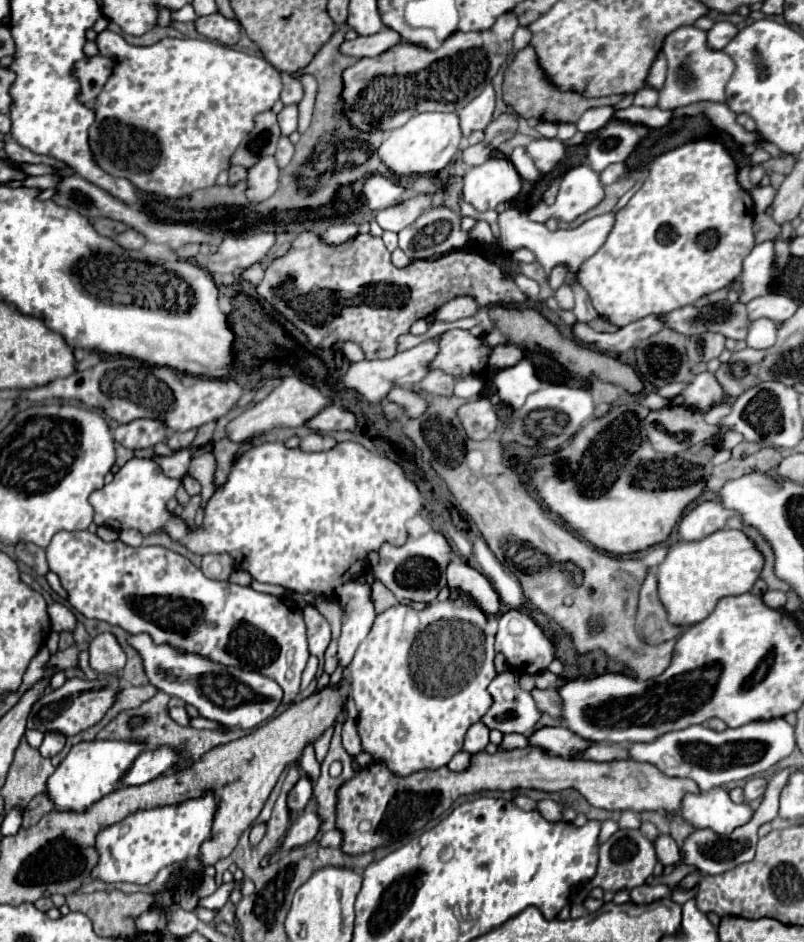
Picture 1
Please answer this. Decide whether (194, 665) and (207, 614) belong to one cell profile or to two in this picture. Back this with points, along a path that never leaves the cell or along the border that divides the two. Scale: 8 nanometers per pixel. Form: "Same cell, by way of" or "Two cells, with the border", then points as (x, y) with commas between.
Two cells, with the border (146, 634), (152, 638), (154, 644), (167, 644), (175, 648), (176, 652), (203, 656), (216, 664), (240, 668), (240, 670), (249, 672)

